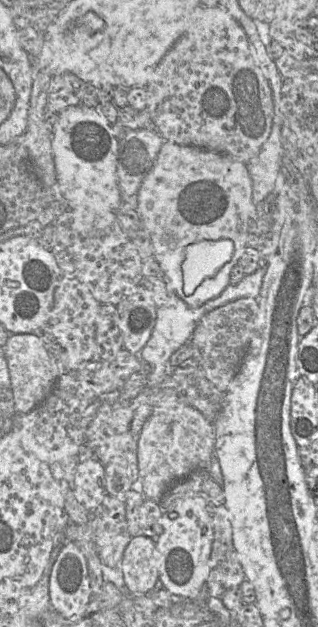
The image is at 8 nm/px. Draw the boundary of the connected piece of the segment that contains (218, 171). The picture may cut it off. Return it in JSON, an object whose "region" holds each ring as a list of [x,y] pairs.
{"region":[[[163,142],[153,167],[141,183],[137,212],[142,227],[150,236],[153,257],[164,273],[169,294],[175,294],[185,304],[196,308],[225,290],[229,285],[230,272],[246,247],[250,222],[256,219],[252,192],[247,164],[208,149]]]}

